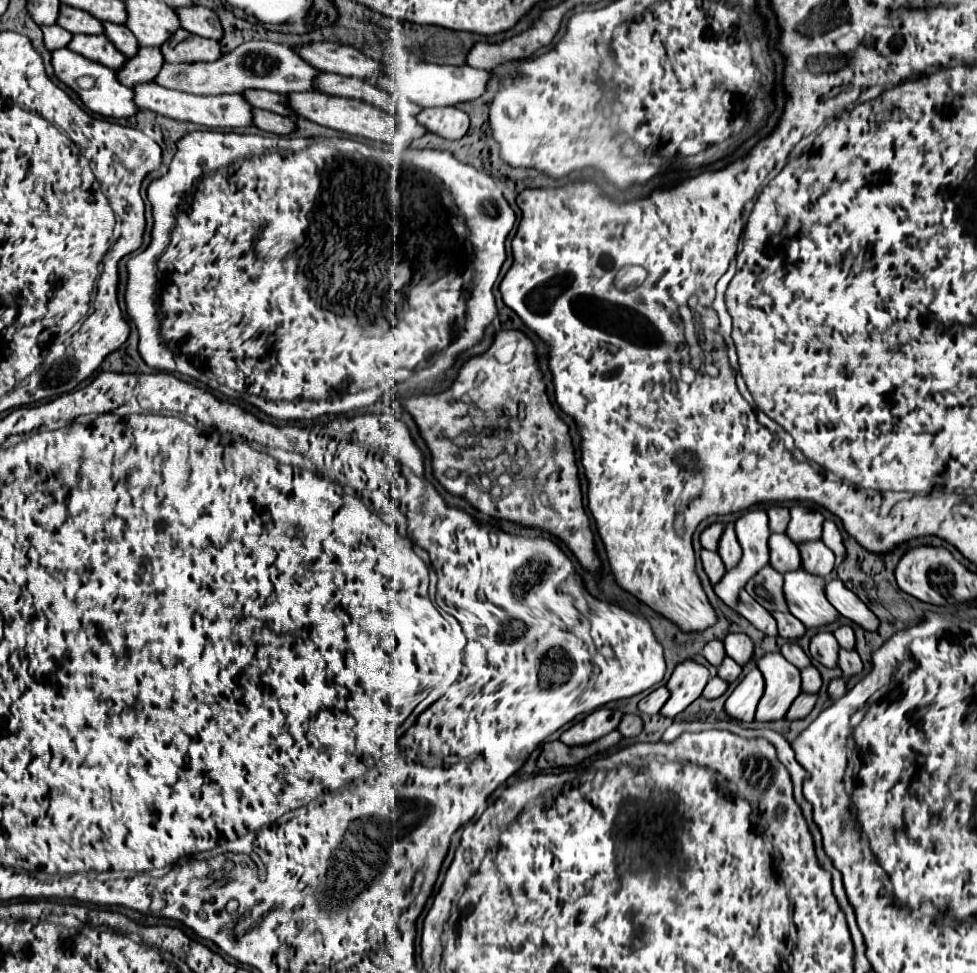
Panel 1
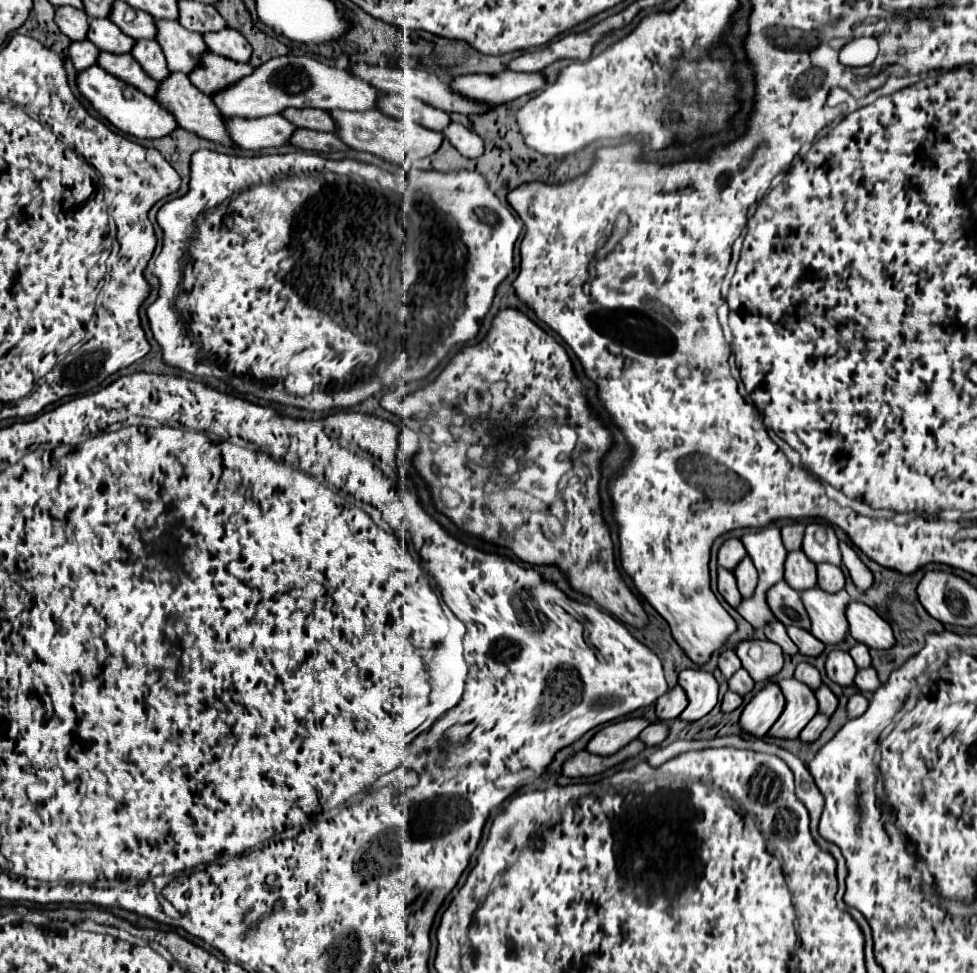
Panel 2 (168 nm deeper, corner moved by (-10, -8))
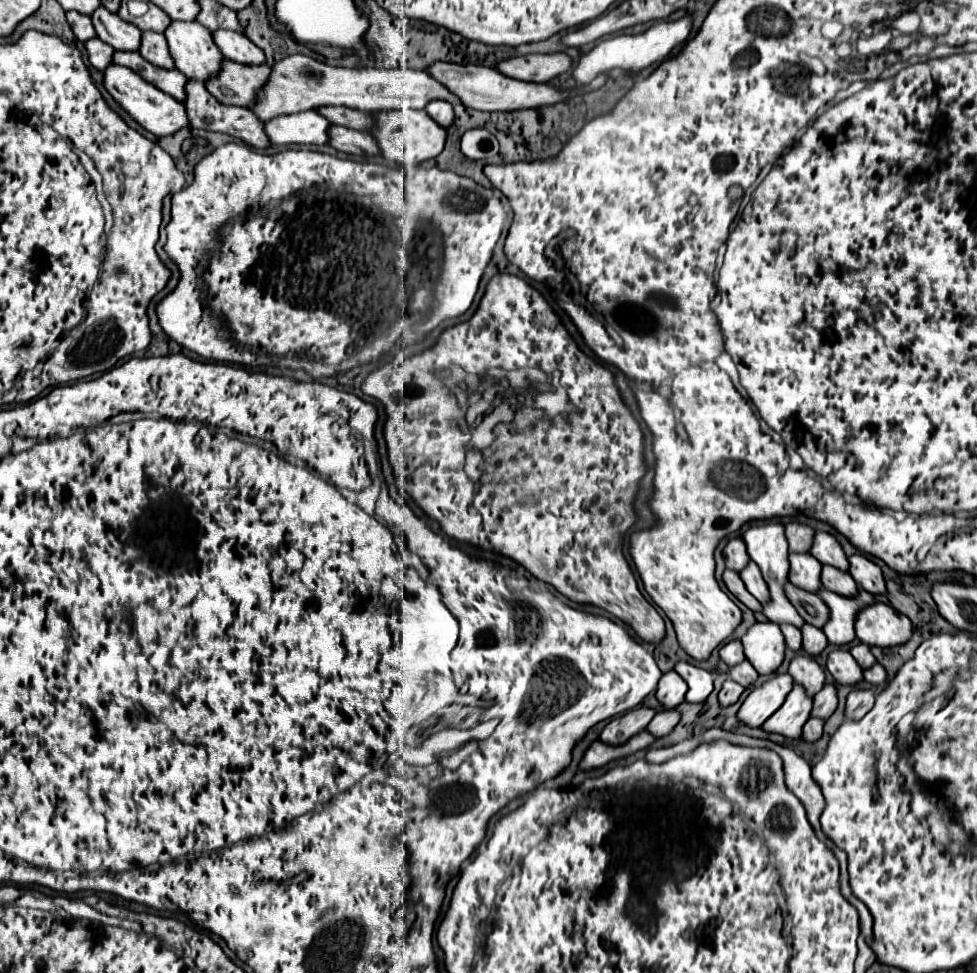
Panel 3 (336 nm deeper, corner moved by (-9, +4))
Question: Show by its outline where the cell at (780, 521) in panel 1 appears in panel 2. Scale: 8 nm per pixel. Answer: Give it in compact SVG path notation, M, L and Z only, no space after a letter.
M801 523L785 525L785 527L781 529L785 549L787 549L787 551L799 551L799 549L801 549L801 541L803 541L803 533L805 533L805 525L801 525Z

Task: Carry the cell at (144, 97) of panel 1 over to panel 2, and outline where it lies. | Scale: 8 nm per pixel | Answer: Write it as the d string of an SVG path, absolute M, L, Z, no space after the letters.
M283 115L261 117L259 121L243 121L239 117L233 117L227 119L227 131L239 147L261 151L269 147L289 145L297 127Z

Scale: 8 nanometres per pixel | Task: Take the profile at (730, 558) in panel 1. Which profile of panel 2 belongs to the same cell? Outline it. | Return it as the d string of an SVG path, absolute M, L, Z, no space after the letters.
M745 557L737 569L733 571L735 577L737 577L737 585L739 585L739 591L741 595L747 599L747 597L753 597L755 593L755 587L757 587L757 571L755 571L755 565L749 557Z

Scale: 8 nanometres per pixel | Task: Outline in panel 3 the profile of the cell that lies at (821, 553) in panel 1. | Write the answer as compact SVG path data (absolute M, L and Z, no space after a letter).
M830 565L822 567L822 587L830 589L834 593L842 593L846 597L850 597L858 591L858 585L854 585L854 579L850 577L848 571L840 571Z

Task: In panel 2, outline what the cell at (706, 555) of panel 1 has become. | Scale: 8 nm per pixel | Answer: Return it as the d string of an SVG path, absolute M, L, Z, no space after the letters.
M719 567L719 593L723 595L723 599L731 605L731 607L737 607L741 603L741 593L737 589L737 581L735 581L735 575L723 567Z

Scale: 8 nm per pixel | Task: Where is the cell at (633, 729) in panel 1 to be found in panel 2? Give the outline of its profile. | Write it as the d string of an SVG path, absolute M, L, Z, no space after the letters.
M653 723L647 729L643 729L643 733L639 735L639 739L647 745L647 747L655 747L659 743L663 743L663 739L669 735L669 727L665 723Z

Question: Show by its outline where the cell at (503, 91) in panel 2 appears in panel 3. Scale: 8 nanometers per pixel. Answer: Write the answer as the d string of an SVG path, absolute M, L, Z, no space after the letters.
M566 53L552 55L524 55L512 57L496 65L496 69L512 79L530 81L530 83L546 83L552 77L564 73L570 67L570 57Z

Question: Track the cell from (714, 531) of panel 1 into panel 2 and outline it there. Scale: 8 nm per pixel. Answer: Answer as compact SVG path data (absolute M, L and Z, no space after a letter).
M727 539L727 541L721 545L717 559L719 559L719 565L721 565L721 567L733 571L733 569L741 563L741 559L743 559L745 555L747 555L747 553L745 553L745 547L743 547L743 543L741 543L739 539Z

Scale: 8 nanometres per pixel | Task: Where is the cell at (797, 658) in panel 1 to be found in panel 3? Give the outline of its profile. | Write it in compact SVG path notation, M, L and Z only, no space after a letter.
M796 655L790 661L788 673L794 677L796 683L806 687L808 695L816 695L824 685L824 671L822 667L808 655Z

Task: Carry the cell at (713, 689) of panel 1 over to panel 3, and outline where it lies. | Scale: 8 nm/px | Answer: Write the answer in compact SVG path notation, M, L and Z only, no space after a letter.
M728 679L728 681L724 683L724 687L722 687L720 695L718 695L720 705L722 705L722 707L728 707L728 705L736 703L736 701L740 699L740 695L742 695L742 693L744 693L744 687L742 687L742 685L738 685L736 681Z

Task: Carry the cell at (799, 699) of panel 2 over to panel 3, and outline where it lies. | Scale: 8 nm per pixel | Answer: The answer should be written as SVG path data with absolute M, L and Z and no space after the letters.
M794 683L794 689L788 693L784 705L762 725L768 733L780 733L790 739L798 739L802 725L808 721L812 711L812 697L800 683Z

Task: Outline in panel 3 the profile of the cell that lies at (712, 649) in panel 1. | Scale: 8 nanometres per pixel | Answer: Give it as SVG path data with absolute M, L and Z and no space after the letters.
M728 641L726 645L722 645L720 647L720 659L728 665L728 667L732 667L732 665L738 665L740 661L744 661L746 657L744 657L744 651L742 651L742 643L740 641Z

